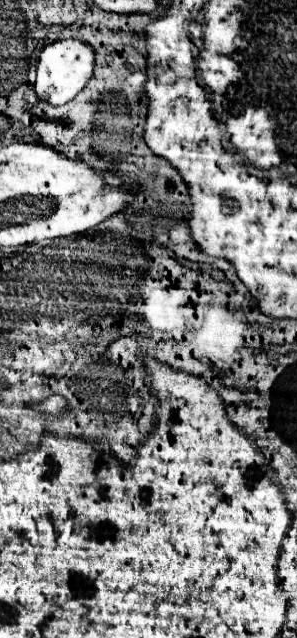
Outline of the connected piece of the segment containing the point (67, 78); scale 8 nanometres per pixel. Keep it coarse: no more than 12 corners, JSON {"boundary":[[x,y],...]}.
{"boundary":[[80,39],[44,47],[36,93],[64,105],[94,77],[96,51]]}

